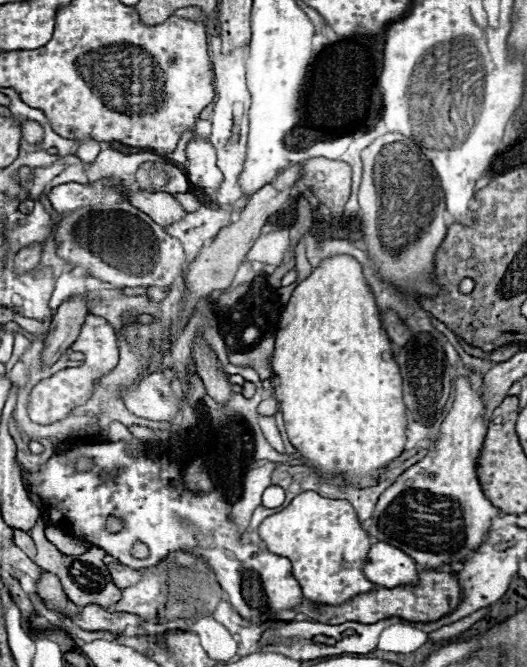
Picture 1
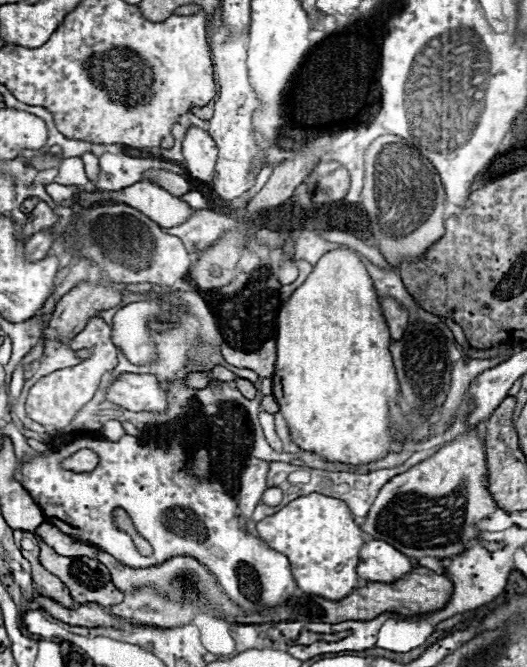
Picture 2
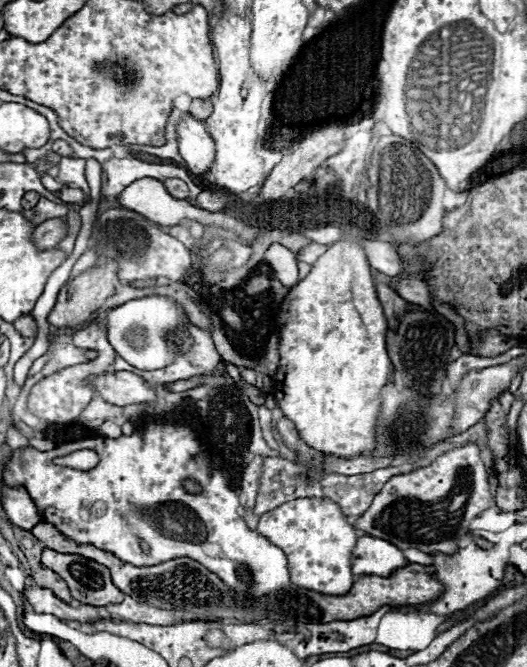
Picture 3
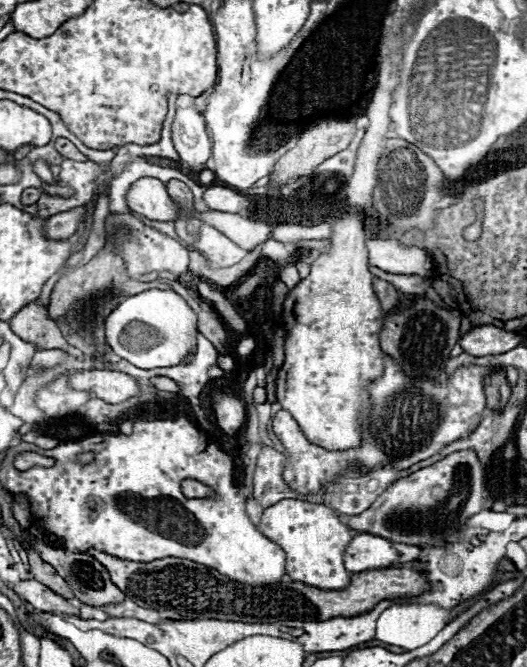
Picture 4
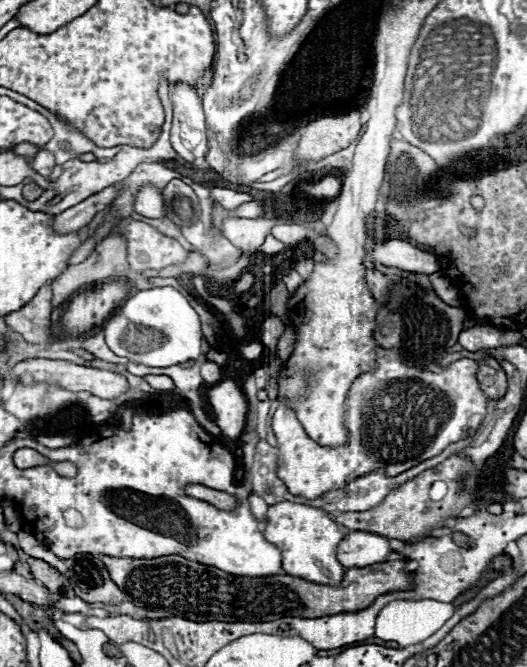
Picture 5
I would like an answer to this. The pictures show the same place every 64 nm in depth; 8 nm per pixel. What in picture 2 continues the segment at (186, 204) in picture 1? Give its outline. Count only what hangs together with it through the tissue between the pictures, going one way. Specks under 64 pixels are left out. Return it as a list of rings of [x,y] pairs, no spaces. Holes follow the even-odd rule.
[[[188,192],[182,196],[182,200],[192,208],[192,210],[200,210],[200,208],[208,208],[206,198],[200,192]]]

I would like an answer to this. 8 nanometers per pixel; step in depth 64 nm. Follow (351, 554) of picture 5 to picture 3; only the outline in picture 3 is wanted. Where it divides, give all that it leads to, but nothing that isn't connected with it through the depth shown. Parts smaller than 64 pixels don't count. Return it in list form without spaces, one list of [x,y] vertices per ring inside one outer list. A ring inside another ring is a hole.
[[[362,536],[356,542],[352,572],[356,576],[382,576],[388,578],[396,570],[408,566],[404,554],[382,538]]]

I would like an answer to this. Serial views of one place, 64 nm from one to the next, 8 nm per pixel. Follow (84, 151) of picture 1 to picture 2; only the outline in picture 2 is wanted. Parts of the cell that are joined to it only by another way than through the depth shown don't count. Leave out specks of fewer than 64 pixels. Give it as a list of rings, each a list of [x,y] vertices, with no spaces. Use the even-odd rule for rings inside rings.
[[[84,152],[82,160],[86,164],[86,174],[90,178],[90,182],[96,186],[96,178],[98,178],[98,158],[92,152]]]

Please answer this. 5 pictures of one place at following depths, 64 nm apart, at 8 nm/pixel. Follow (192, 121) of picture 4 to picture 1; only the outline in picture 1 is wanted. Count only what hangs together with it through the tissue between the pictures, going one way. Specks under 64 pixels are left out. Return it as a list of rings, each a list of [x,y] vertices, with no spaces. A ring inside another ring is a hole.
[[[194,140],[186,148],[188,154],[188,180],[204,194],[214,196],[222,184],[222,172],[216,166],[216,150],[210,142]]]

